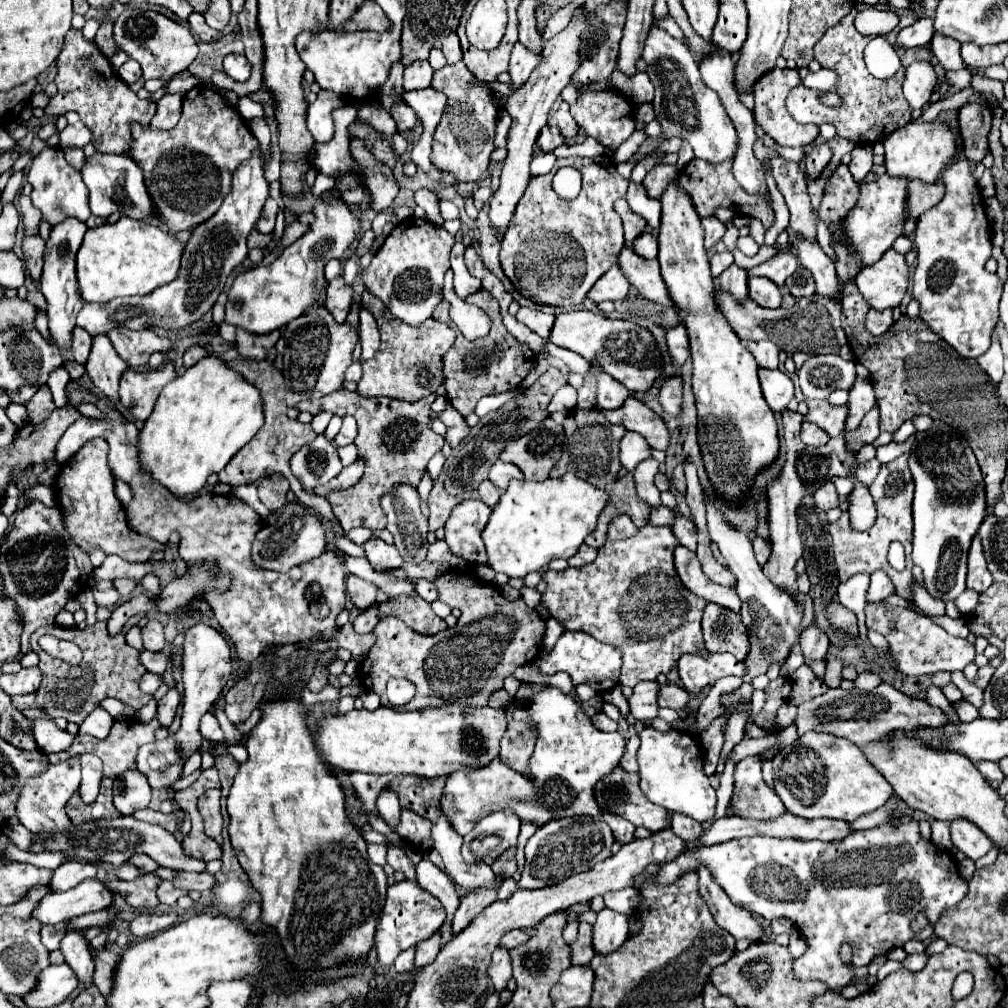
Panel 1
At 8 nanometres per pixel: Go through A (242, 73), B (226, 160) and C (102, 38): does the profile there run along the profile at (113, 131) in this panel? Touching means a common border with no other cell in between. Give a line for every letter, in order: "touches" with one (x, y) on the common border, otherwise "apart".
A: apart
B: touches (130, 132)
C: touches (101, 51)

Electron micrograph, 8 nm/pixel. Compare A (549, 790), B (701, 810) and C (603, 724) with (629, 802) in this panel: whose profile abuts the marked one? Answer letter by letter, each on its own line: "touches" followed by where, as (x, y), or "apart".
A: touches (595, 788)
B: touches (649, 798)
C: apart

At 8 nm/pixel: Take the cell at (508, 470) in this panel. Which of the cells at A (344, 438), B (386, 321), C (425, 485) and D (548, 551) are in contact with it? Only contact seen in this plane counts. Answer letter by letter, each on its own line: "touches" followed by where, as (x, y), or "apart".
A: apart
B: apart
C: apart
D: touches (509, 481)

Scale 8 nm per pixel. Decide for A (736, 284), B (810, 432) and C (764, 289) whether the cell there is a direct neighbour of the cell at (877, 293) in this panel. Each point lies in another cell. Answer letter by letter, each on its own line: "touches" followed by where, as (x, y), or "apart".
A: apart
B: apart
C: apart

